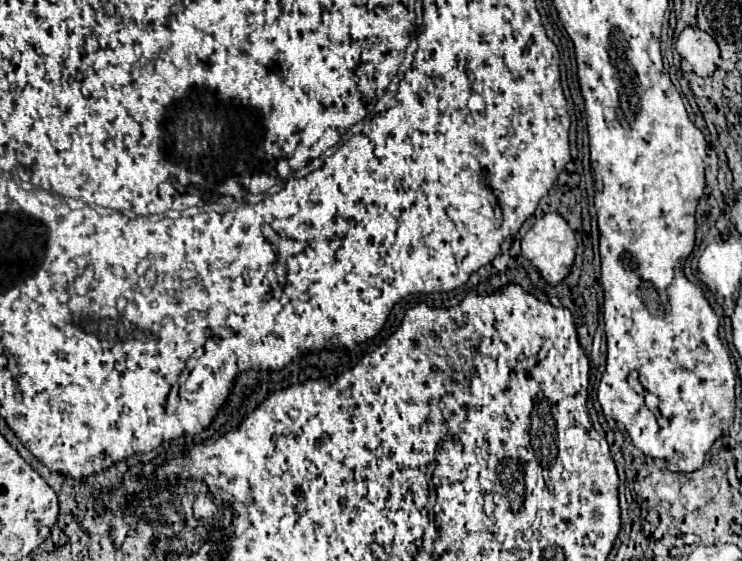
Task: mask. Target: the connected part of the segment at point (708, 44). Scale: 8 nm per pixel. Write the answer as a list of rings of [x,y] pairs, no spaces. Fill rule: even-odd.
[[[688,26],[680,32],[676,42],[678,54],[690,62],[698,76],[710,76],[716,70],[716,60],[720,58],[720,50],[716,40],[696,26]]]

